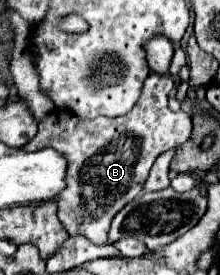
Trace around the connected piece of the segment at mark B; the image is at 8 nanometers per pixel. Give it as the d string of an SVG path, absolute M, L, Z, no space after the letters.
M150 74L142 86L140 100L130 114L82 120L68 110L54 110L40 120L36 136L24 146L24 150L54 148L66 154L68 186L58 196L58 218L68 234L84 234L98 246L106 244L106 234L114 214L142 192L154 160L162 152L172 150L190 138L190 116L168 108L168 94L172 88L174 80L170 74Z

